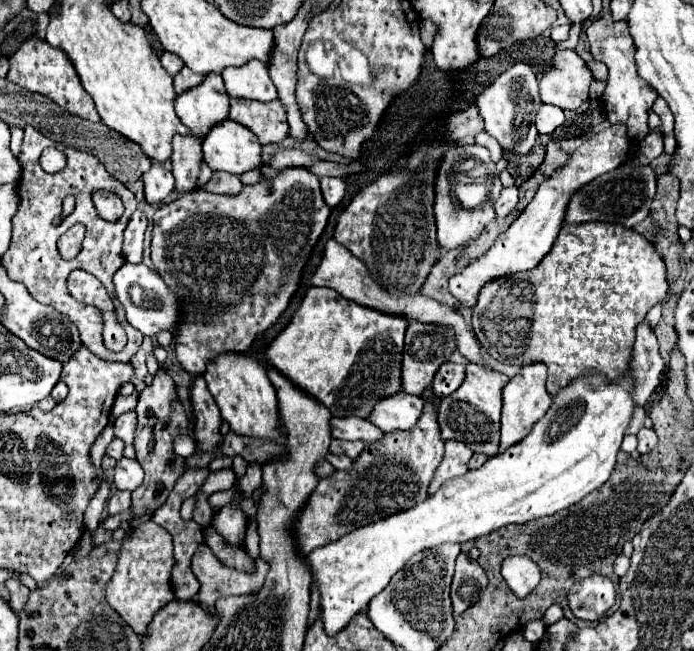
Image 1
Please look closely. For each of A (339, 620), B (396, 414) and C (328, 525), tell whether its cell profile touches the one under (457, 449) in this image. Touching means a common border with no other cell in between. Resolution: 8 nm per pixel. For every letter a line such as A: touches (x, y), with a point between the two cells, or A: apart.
A: touches (447, 480)
B: apart
C: touches (437, 468)

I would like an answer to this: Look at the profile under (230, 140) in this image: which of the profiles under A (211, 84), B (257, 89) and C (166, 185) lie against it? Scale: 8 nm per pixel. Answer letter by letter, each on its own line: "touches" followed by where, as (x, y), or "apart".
A: touches (213, 127)
B: apart
C: apart

